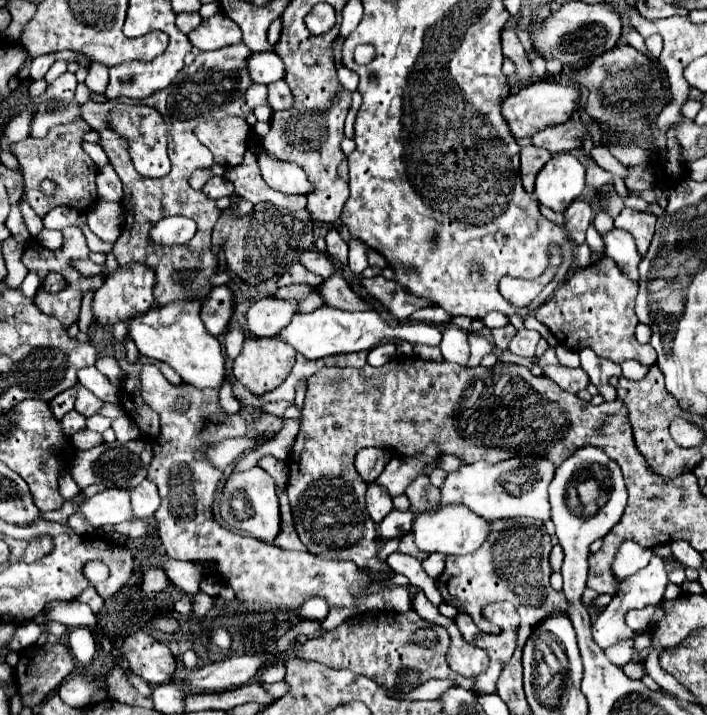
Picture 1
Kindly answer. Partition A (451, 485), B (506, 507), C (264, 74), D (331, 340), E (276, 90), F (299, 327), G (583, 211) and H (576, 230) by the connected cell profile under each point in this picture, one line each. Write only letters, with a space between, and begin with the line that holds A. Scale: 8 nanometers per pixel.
A B
C
D F
E
G H

